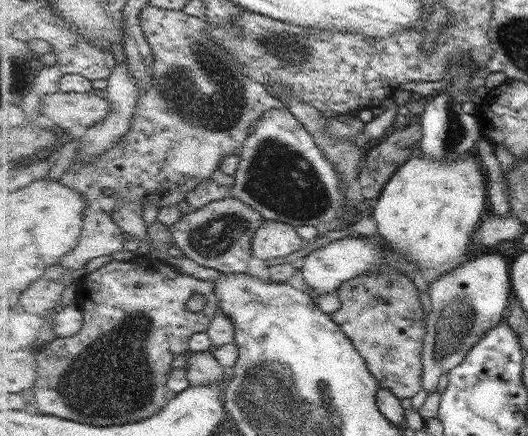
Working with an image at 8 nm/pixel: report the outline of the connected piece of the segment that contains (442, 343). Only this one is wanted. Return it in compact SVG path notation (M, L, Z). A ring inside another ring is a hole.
M502 255L476 257L476 259L467 261L464 265L457 267L452 273L441 276L438 281L430 285L432 309L427 315L429 330L423 356L425 361L424 385L430 395L438 392L438 385L440 385L442 375L459 366L472 347L475 347L484 339L488 331L491 331L494 326L499 325L502 321L502 315L506 311L506 305L508 305L510 290L510 271L508 271L508 263L506 263L506 259Z

